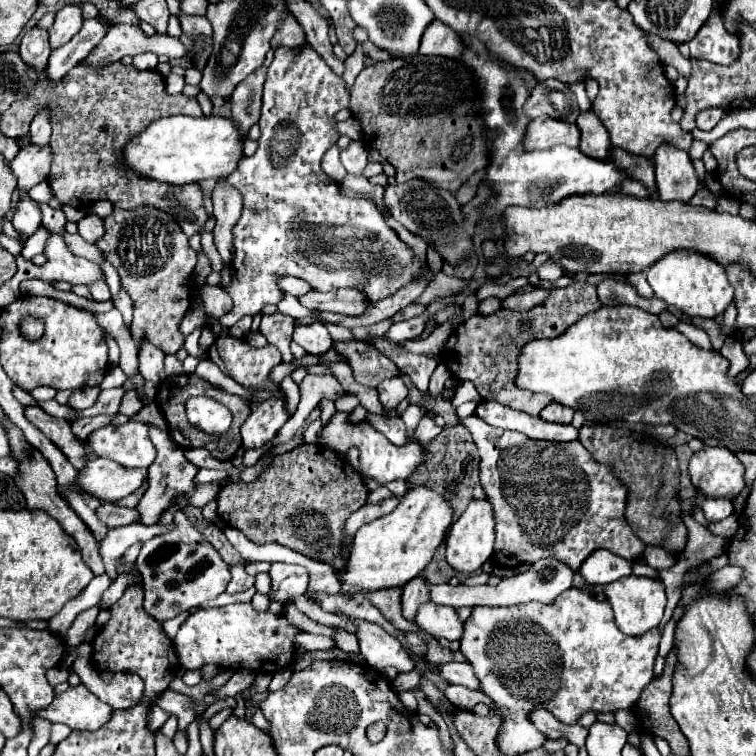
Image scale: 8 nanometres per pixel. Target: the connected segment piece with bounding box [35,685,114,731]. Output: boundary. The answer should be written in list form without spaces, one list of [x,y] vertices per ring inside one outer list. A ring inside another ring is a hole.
[[[78,685],[56,695],[50,707],[35,715],[40,715],[52,723],[64,723],[72,729],[96,731],[106,723],[106,719],[110,719],[112,711],[114,709],[110,705],[102,703],[84,685]]]

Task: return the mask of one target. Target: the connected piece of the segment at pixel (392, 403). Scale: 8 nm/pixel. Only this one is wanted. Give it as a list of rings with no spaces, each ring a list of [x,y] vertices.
[[[400,377],[394,379],[386,379],[384,383],[378,385],[378,395],[380,395],[380,403],[386,411],[392,411],[400,405],[402,399],[406,399],[408,389],[404,385],[404,381]]]

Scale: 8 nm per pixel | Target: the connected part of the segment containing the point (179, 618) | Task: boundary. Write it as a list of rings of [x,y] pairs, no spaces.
[[[184,612],[162,623],[162,627],[164,631],[166,632],[166,634],[171,640],[175,638],[180,626],[187,619],[188,615],[189,612]]]

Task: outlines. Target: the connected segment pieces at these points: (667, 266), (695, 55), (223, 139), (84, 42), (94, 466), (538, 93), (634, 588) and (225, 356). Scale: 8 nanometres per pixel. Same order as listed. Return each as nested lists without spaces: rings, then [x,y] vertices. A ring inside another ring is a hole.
[[[672,251],[670,255],[654,263],[654,267],[646,269],[646,277],[658,299],[676,307],[688,317],[714,319],[722,315],[726,307],[732,303],[734,287],[726,279],[724,267],[696,251]]]
[[[710,15],[706,25],[698,31],[698,35],[688,43],[692,59],[706,59],[718,65],[734,63],[740,55],[738,35],[730,35],[726,27],[722,27],[722,19],[718,15]]]
[[[174,115],[162,117],[150,123],[150,127],[130,139],[122,149],[122,157],[118,167],[124,175],[134,173],[136,177],[164,181],[170,185],[186,185],[198,183],[202,179],[220,179],[234,173],[242,155],[242,139],[238,127],[232,119],[226,117],[188,117]]]
[[[86,19],[82,29],[66,45],[52,51],[48,59],[48,67],[46,67],[48,79],[50,81],[64,79],[68,71],[76,67],[102,41],[106,31],[108,31],[106,23],[98,19]]]
[[[92,459],[86,469],[80,471],[78,483],[84,491],[100,497],[102,501],[118,501],[136,489],[140,489],[148,479],[148,469],[128,469],[112,459]]]
[[[550,79],[532,89],[530,99],[526,101],[526,115],[540,117],[548,115],[566,123],[576,123],[580,109],[576,103],[576,95],[570,91],[566,83]]]
[[[630,575],[630,577],[618,579],[614,583],[608,583],[600,589],[606,595],[606,601],[614,609],[618,629],[624,631],[626,635],[642,635],[642,633],[660,625],[662,615],[664,615],[664,607],[666,607],[666,593],[664,593],[664,585],[660,579]]]
[[[228,335],[214,341],[214,345],[208,349],[208,357],[220,367],[220,371],[230,375],[246,389],[280,389],[268,379],[270,371],[282,363],[280,351],[274,345],[256,349],[246,339]]]

